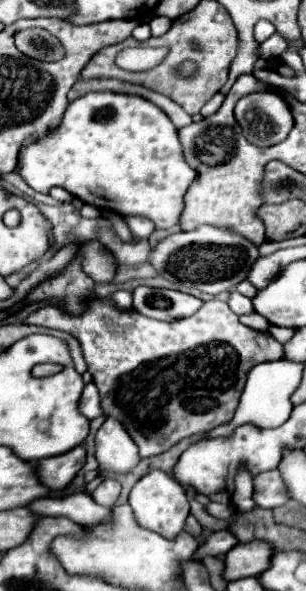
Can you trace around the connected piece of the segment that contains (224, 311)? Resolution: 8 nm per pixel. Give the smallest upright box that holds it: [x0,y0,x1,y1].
[25,296,283,458]

